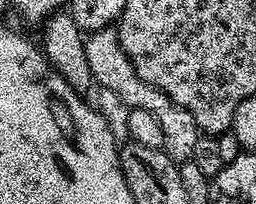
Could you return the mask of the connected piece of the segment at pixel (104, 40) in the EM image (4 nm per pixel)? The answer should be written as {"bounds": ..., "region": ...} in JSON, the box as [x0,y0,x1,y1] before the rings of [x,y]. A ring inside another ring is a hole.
{"bounds":[85,28,201,164],"region":[[[108,28],[106,30],[90,31],[85,38],[85,60],[89,60],[89,72],[96,87],[104,86],[109,93],[116,94],[124,102],[124,107],[132,110],[144,110],[145,112],[150,112],[153,116],[157,116],[157,124],[161,124],[161,132],[163,133],[163,145],[161,148],[176,164],[191,161],[191,153],[201,136],[198,124],[193,120],[193,116],[189,116],[189,112],[185,108],[181,108],[176,102],[169,100],[153,84],[149,84],[145,80],[141,80],[141,76],[137,76],[137,72],[133,68],[129,56],[125,56],[125,52],[121,48],[118,29]]]}

